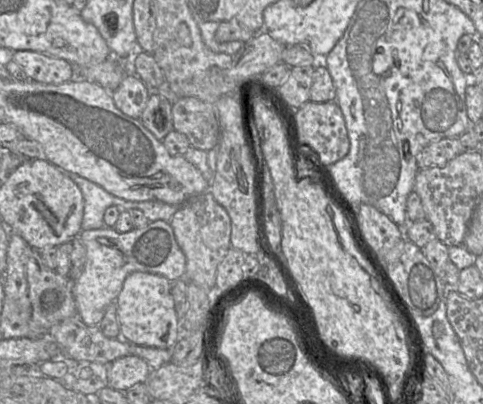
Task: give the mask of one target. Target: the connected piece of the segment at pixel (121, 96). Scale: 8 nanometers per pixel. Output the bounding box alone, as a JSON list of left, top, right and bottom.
[112,75,151,119]

